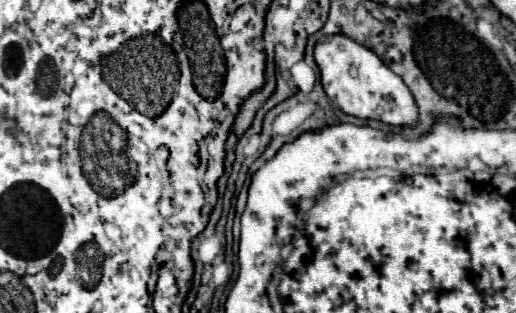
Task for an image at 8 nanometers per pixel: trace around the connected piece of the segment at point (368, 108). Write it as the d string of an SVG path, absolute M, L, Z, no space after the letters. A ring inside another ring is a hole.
M336 34L330 42L318 44L316 62L322 72L322 86L336 108L362 120L380 120L390 126L412 128L418 124L418 104L410 88L366 46L344 34Z

